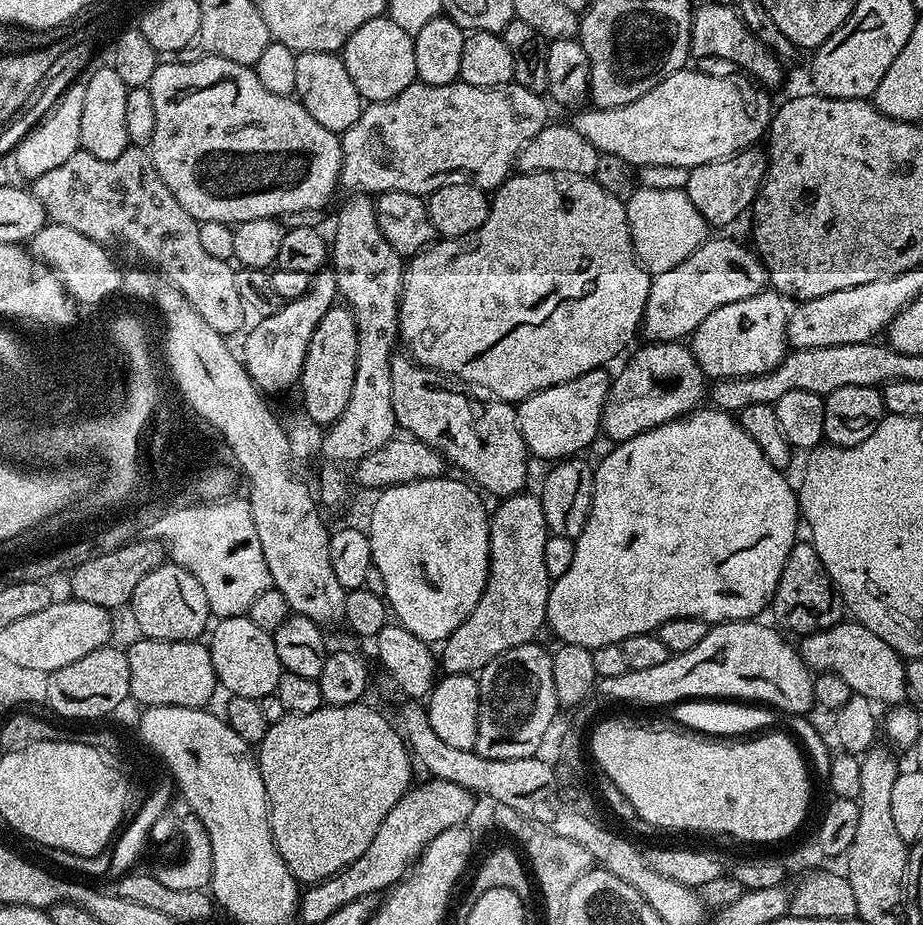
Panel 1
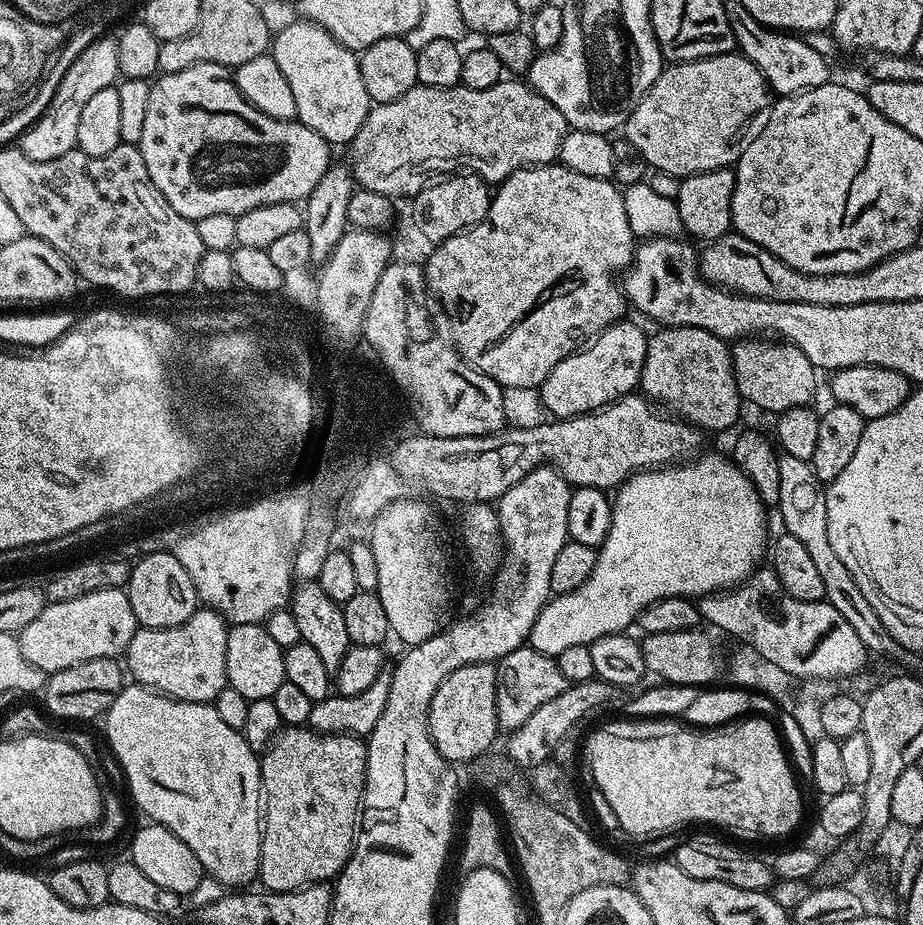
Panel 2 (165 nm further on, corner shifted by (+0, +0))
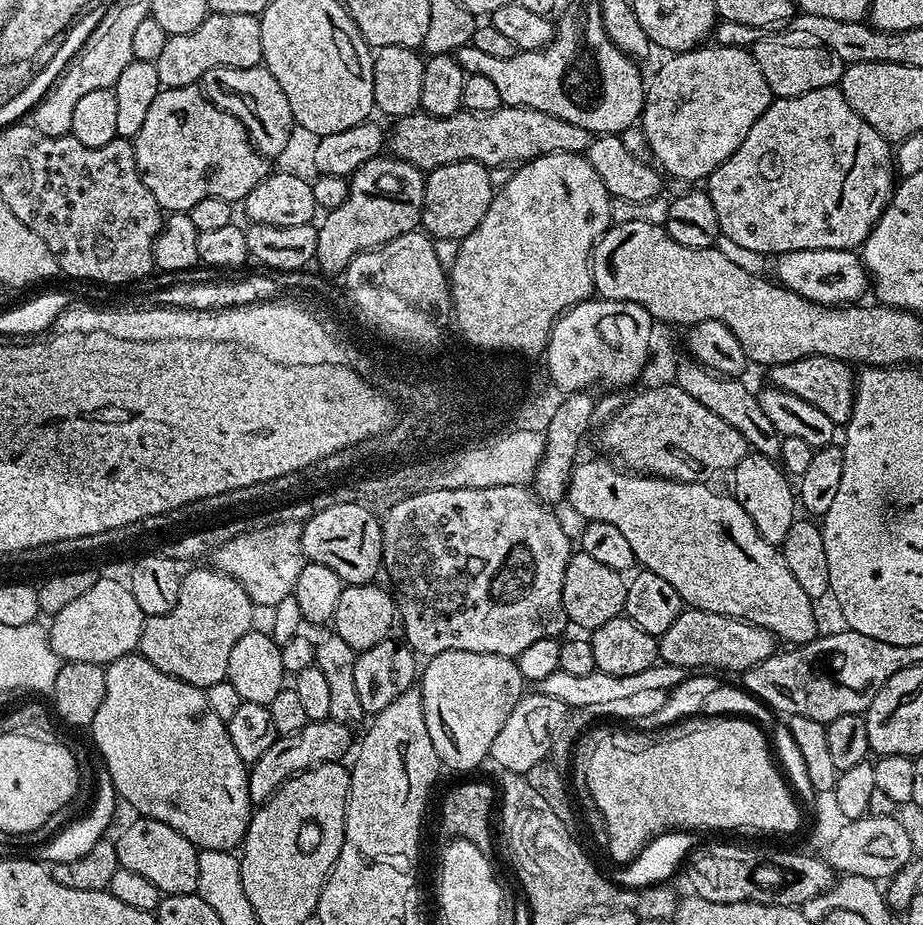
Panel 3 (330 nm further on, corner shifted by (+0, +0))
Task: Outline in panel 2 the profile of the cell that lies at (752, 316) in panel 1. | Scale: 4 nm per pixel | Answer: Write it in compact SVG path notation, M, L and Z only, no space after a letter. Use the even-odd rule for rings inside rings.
M741 338L731 345L732 373L740 391L741 401L753 404L764 412L779 414L791 408L807 408L816 396L816 376L818 369L812 365L810 358L798 350L798 346L786 344L779 338Z

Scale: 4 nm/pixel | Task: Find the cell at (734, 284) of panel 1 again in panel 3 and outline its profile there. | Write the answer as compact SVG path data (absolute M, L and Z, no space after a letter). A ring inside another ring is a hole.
M853 249L846 250L794 250L793 252L781 252L775 257L776 276L775 283L781 288L788 288L794 294L806 298L815 304L826 304L829 306L852 306L864 296L864 291L869 291L870 277L863 259Z

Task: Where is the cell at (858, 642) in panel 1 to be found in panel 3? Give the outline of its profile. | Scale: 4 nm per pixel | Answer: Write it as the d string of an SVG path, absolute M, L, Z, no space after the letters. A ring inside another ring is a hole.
M611 459L584 460L571 469L568 478L566 504L569 504L585 521L601 520L618 526L618 530L630 542L634 550L636 563L645 572L658 574L666 578L674 590L678 590L681 600L690 608L706 610L714 614L732 616L736 620L745 620L747 624L762 626L771 632L777 641L788 646L809 644L818 635L814 601L798 586L790 566L786 566L783 551L777 545L766 542L758 534L758 526L742 510L735 496L708 488L707 483L667 480L664 476L633 474L627 470L618 470Z

